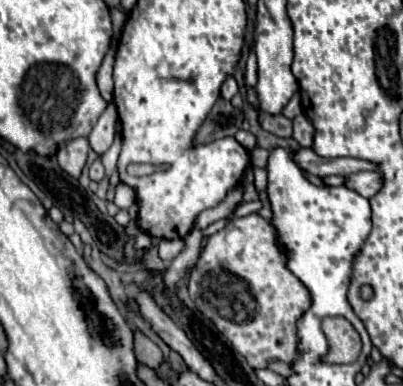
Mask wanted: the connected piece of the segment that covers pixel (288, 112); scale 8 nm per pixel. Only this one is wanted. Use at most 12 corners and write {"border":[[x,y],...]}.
{"border":[[299,92],[282,109],[282,115],[294,119],[302,111]]}

